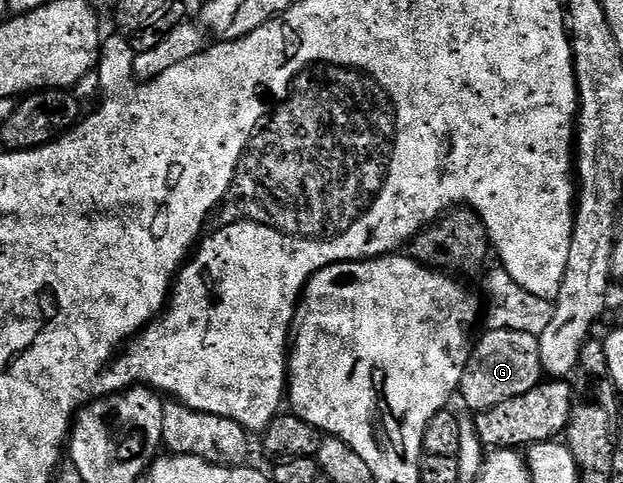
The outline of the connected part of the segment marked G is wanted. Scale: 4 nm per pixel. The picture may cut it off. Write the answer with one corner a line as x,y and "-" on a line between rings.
510,329
487,331
486,337
469,353
470,361
465,361
460,381
460,393
466,404
475,413
485,412
492,406
500,406
508,398
523,396
538,387
544,369
538,357
538,342
527,333
513,332

